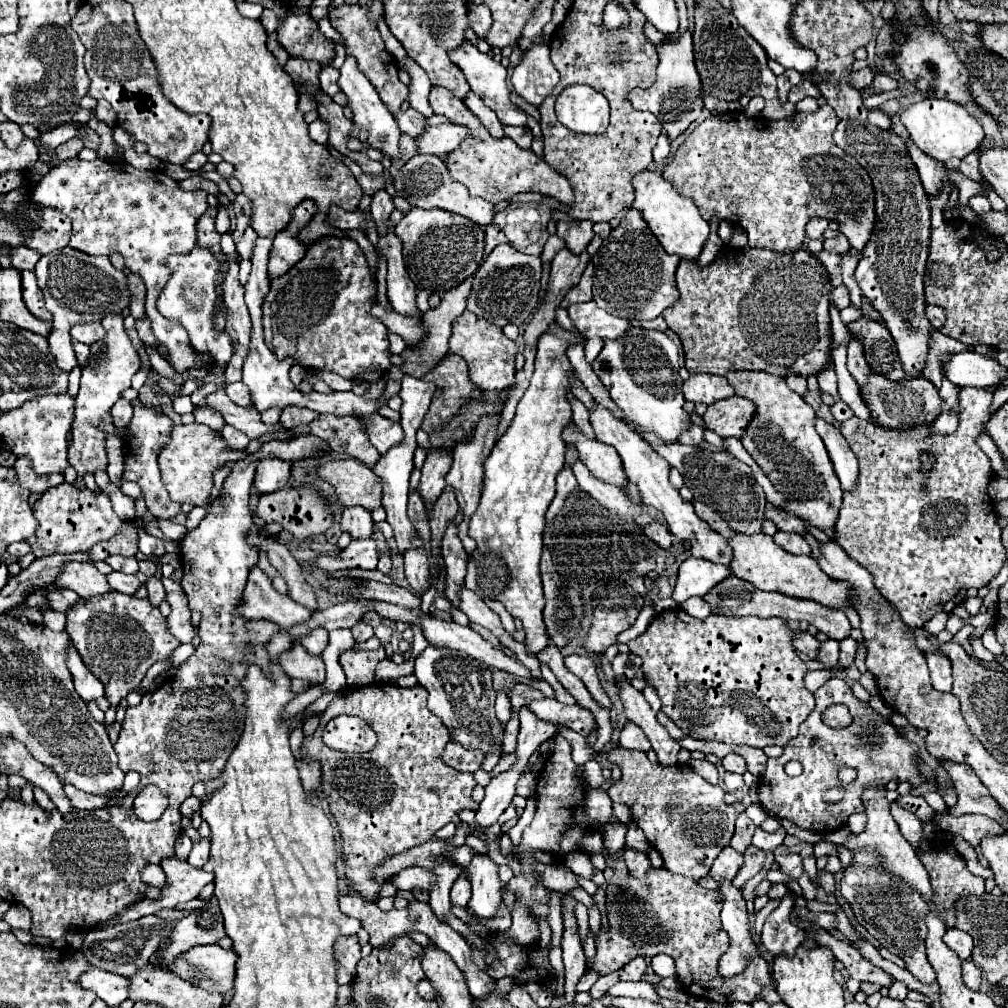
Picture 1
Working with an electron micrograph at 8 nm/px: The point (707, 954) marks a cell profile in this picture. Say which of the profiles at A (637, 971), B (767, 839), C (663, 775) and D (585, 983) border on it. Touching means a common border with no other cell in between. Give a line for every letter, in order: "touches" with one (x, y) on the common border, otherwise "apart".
A: touches (631, 960)
B: apart
C: touches (678, 874)
D: touches (595, 971)

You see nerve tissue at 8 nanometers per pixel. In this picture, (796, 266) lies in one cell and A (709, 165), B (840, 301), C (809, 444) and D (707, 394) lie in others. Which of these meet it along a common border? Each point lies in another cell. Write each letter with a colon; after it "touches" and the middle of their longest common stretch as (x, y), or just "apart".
A: touches (776, 250)
B: touches (829, 295)
C: touches (756, 370)
D: touches (708, 373)

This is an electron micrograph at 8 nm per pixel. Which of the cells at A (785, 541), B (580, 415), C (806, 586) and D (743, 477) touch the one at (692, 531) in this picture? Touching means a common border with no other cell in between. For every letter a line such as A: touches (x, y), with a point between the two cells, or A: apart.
A: apart
B: touches (592, 426)
C: touches (731, 553)
D: touches (651, 446)

